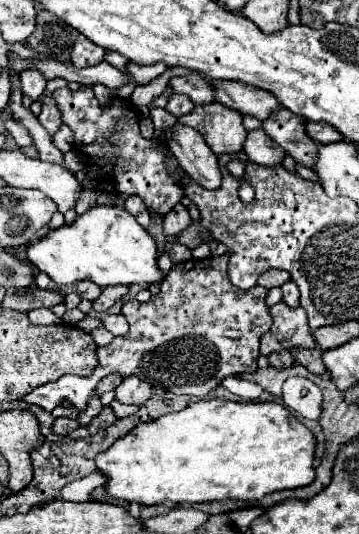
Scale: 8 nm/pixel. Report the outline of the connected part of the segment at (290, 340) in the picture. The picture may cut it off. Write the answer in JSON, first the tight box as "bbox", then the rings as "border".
{"bbox":[260,302,316,356],"border":[[[278,302],[270,308],[274,318],[272,328],[260,338],[260,352],[268,356],[270,352],[278,352],[282,348],[302,346],[302,348],[316,348],[316,340],[306,320],[306,312],[302,306],[290,308],[284,302]]]}

